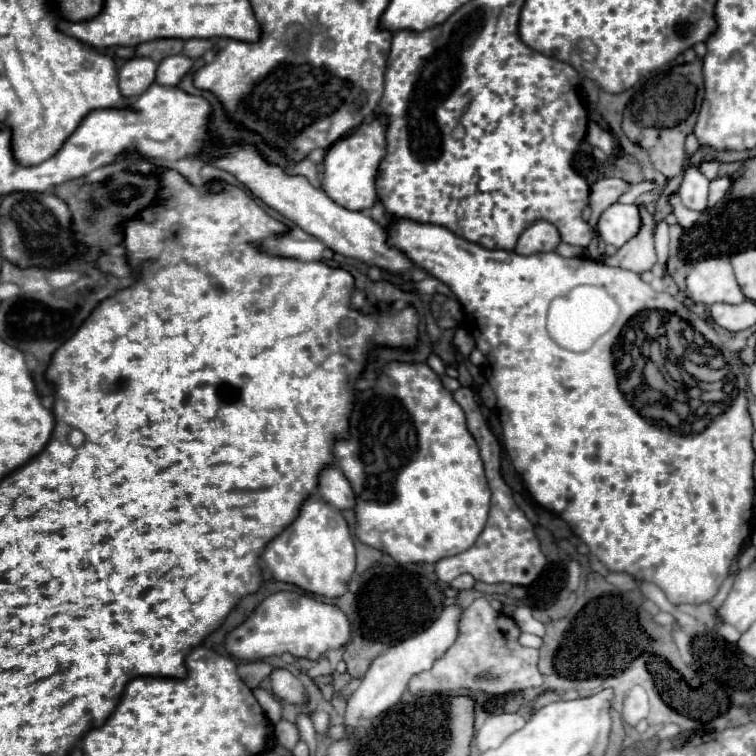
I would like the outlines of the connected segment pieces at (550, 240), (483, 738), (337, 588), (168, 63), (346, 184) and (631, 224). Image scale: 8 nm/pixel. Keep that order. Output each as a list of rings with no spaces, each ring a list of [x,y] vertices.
[[[537,221],[529,229],[525,229],[515,245],[515,253],[531,255],[541,251],[555,251],[561,243],[561,235],[555,225],[549,221]]]
[[[501,713],[493,715],[485,721],[485,725],[475,733],[475,747],[479,751],[487,751],[493,747],[499,747],[503,739],[507,739],[511,733],[519,731],[527,719],[521,713]]]
[[[309,495],[303,501],[297,519],[267,543],[261,559],[277,581],[293,583],[323,597],[341,597],[355,571],[355,547],[341,511],[317,495]]]
[[[169,55],[165,57],[155,75],[155,83],[159,85],[177,85],[185,73],[189,73],[193,67],[193,61],[185,55]]]
[[[377,117],[369,125],[361,125],[355,133],[339,139],[333,143],[327,151],[327,157],[323,161],[323,181],[321,187],[327,191],[327,195],[339,203],[341,207],[349,211],[367,211],[375,205],[377,193],[375,193],[375,175],[377,167],[385,155],[385,129],[387,129],[387,119]]]
[[[615,203],[609,209],[605,209],[599,219],[599,237],[607,245],[615,245],[619,249],[639,233],[639,227],[641,227],[639,207]]]

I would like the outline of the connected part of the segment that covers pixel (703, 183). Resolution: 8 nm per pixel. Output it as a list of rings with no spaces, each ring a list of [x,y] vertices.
[[[687,167],[683,183],[679,187],[683,205],[693,211],[703,211],[707,207],[707,189],[709,189],[709,179],[695,167]]]

